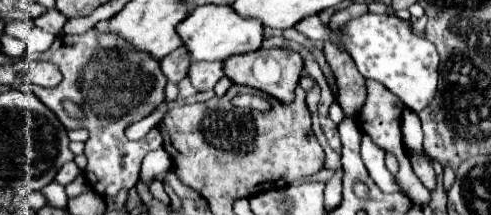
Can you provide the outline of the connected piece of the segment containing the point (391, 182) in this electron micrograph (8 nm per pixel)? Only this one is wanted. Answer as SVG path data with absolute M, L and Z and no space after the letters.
M361 133L361 157L379 189L383 189L385 193L401 193L399 185L395 183L395 175L391 175L385 167L385 151L381 151L367 133Z

